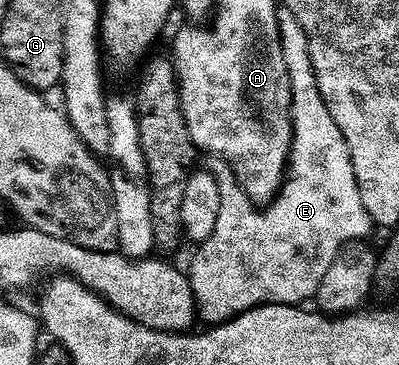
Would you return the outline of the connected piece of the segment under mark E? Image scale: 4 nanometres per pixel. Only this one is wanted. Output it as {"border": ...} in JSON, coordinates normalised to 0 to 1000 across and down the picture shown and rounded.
{"border":[[[712,49],[699,68],[699,112],[714,162],[714,189],[724,200],[724,233],[729,236],[732,370],[722,411],[722,449],[714,488],[699,504],[677,553],[657,573],[644,575],[642,559],[599,512],[599,499],[589,493],[589,479],[579,471],[579,458],[569,447],[551,444],[546,449],[549,460],[536,460],[534,477],[544,496],[544,518],[554,529],[554,553],[544,573],[544,605],[534,616],[534,633],[524,638],[524,649],[486,679],[489,701],[479,710],[479,742],[474,740],[479,800],[489,808],[489,836],[496,860],[506,871],[511,863],[519,879],[574,874],[584,863],[596,863],[602,852],[622,852],[624,844],[647,841],[654,830],[734,830],[749,836],[762,827],[757,819],[777,822],[787,811],[805,759],[815,759],[815,737],[825,737],[825,726],[840,712],[840,701],[860,685],[865,671],[877,668],[882,660],[907,658],[900,652],[915,647],[927,627],[935,627],[930,597],[922,589],[922,578],[912,573],[912,553],[905,551],[905,529],[895,518],[895,485],[885,474],[885,441],[875,430],[875,397],[865,397],[865,375],[855,375],[855,353],[845,353],[835,321],[825,321],[820,282],[810,274],[805,255],[794,244],[794,222],[789,219],[779,159],[774,156],[774,123],[769,121],[769,104],[754,79],[754,68],[744,68],[744,58],[734,49]]]}

